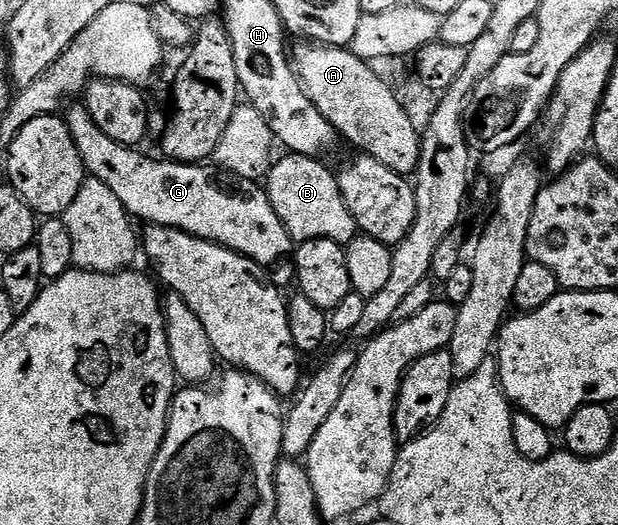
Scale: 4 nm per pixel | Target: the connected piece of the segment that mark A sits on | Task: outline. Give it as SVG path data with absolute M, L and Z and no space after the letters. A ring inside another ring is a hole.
M299 43L293 49L293 68L299 76L303 90L313 99L317 111L329 119L340 138L343 137L351 145L356 145L356 150L362 151L366 156L377 159L377 163L385 163L394 173L404 175L414 174L419 166L419 143L421 134L413 129L412 120L405 113L404 108L397 103L397 93L383 77L374 73L368 62L358 58L350 48L337 45L316 45L314 43Z

